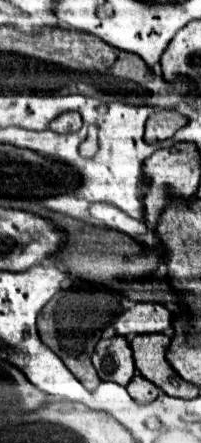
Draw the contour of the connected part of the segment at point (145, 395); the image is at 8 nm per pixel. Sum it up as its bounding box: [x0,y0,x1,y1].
[126,375,160,403]

